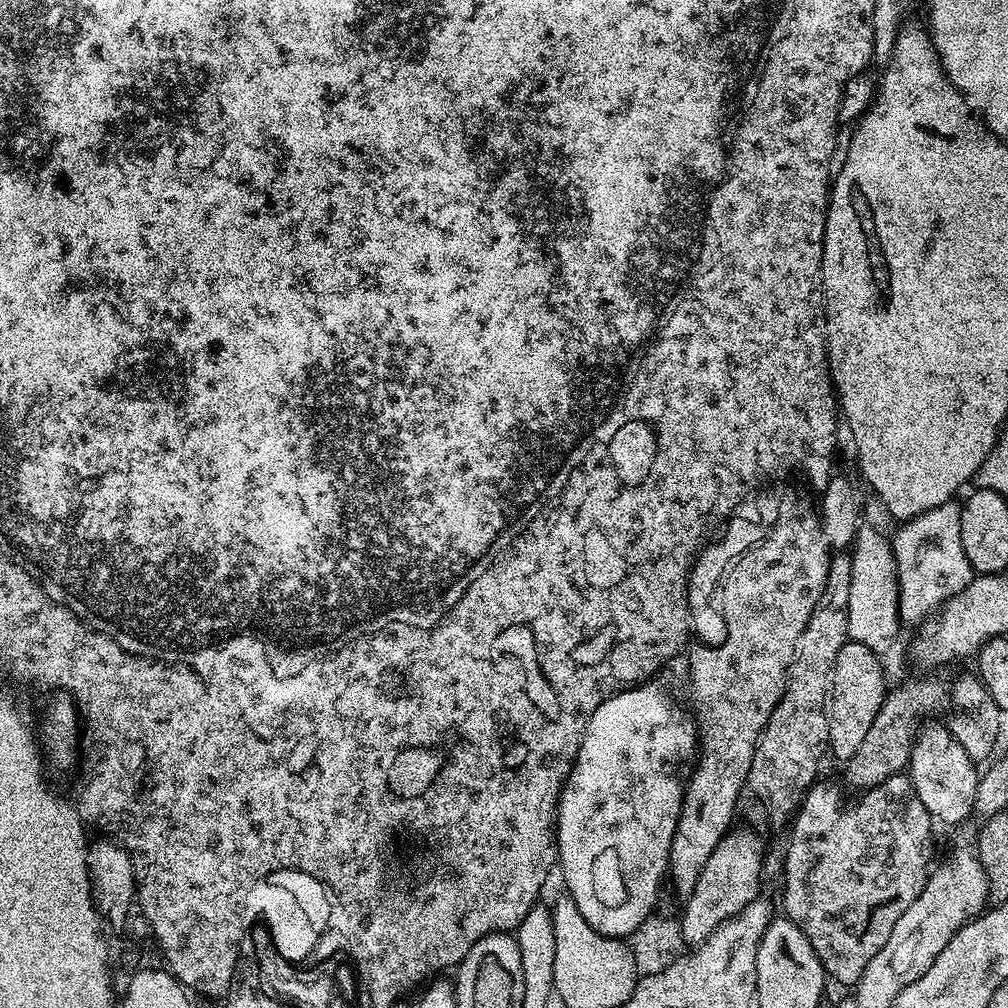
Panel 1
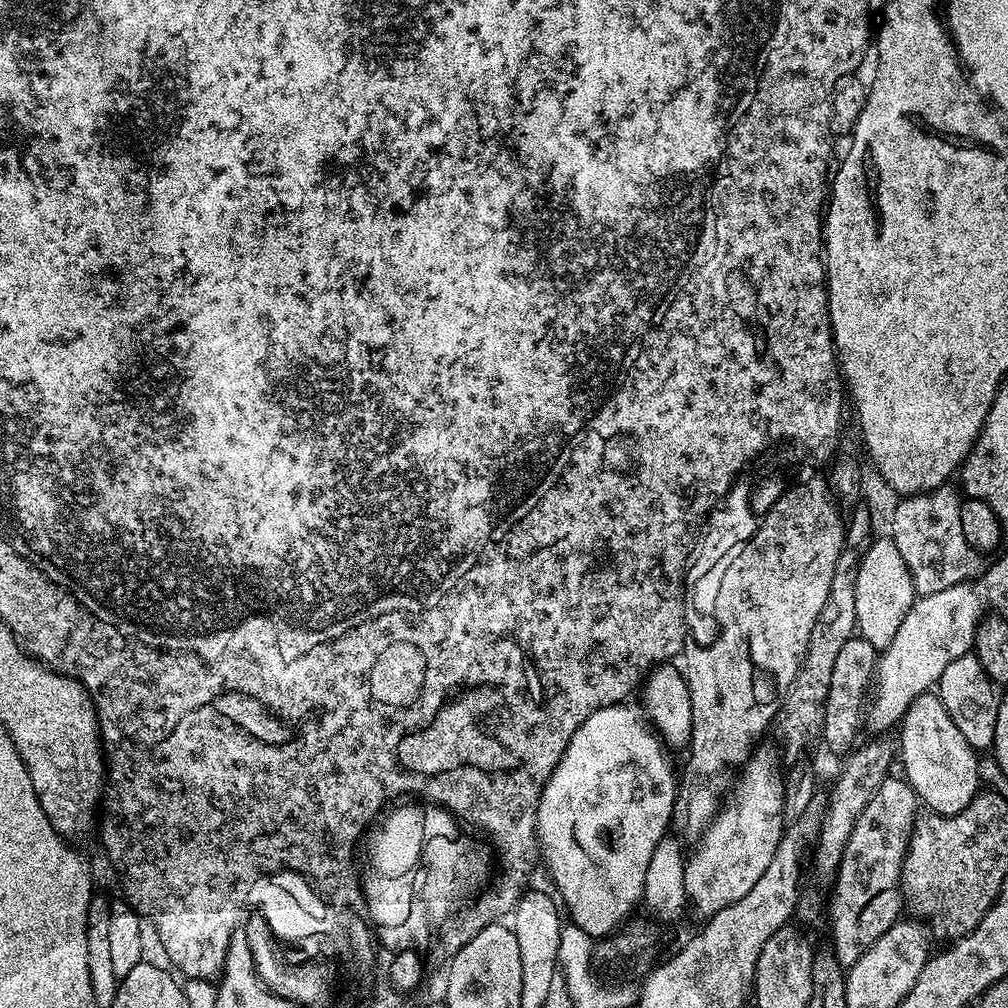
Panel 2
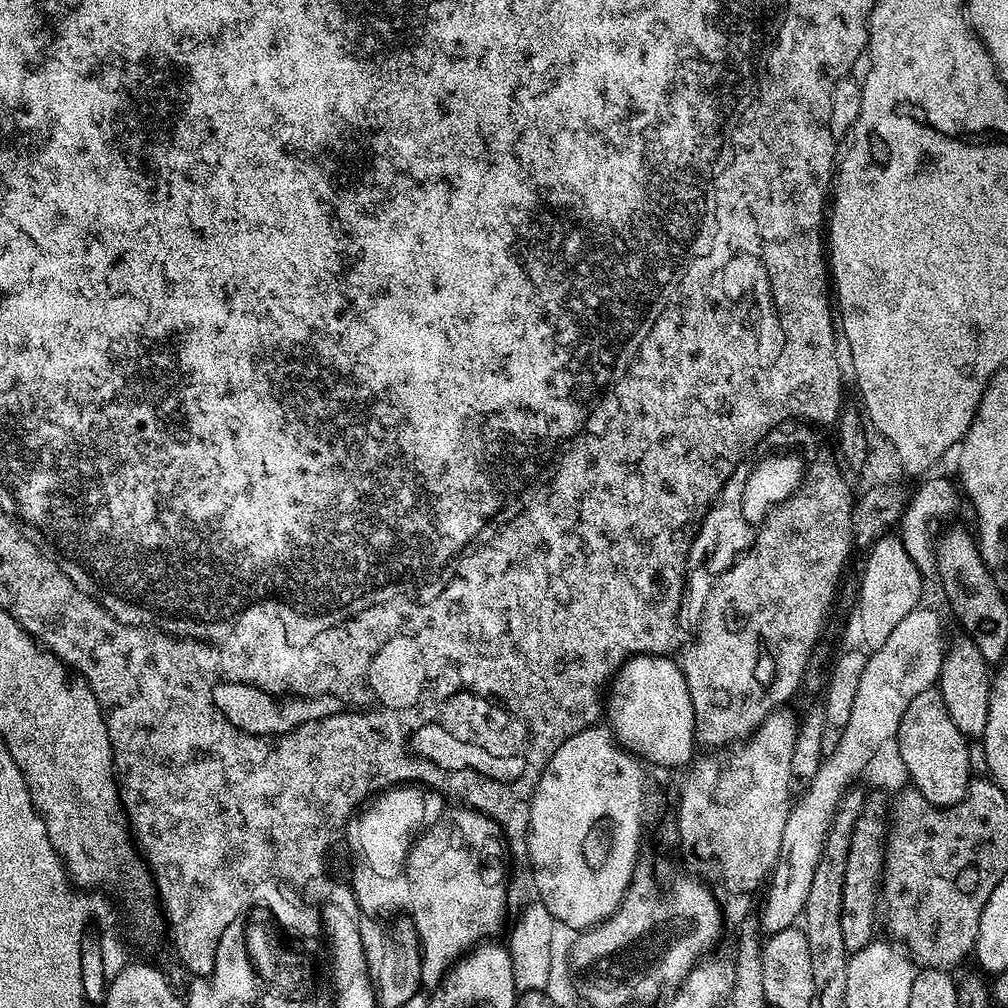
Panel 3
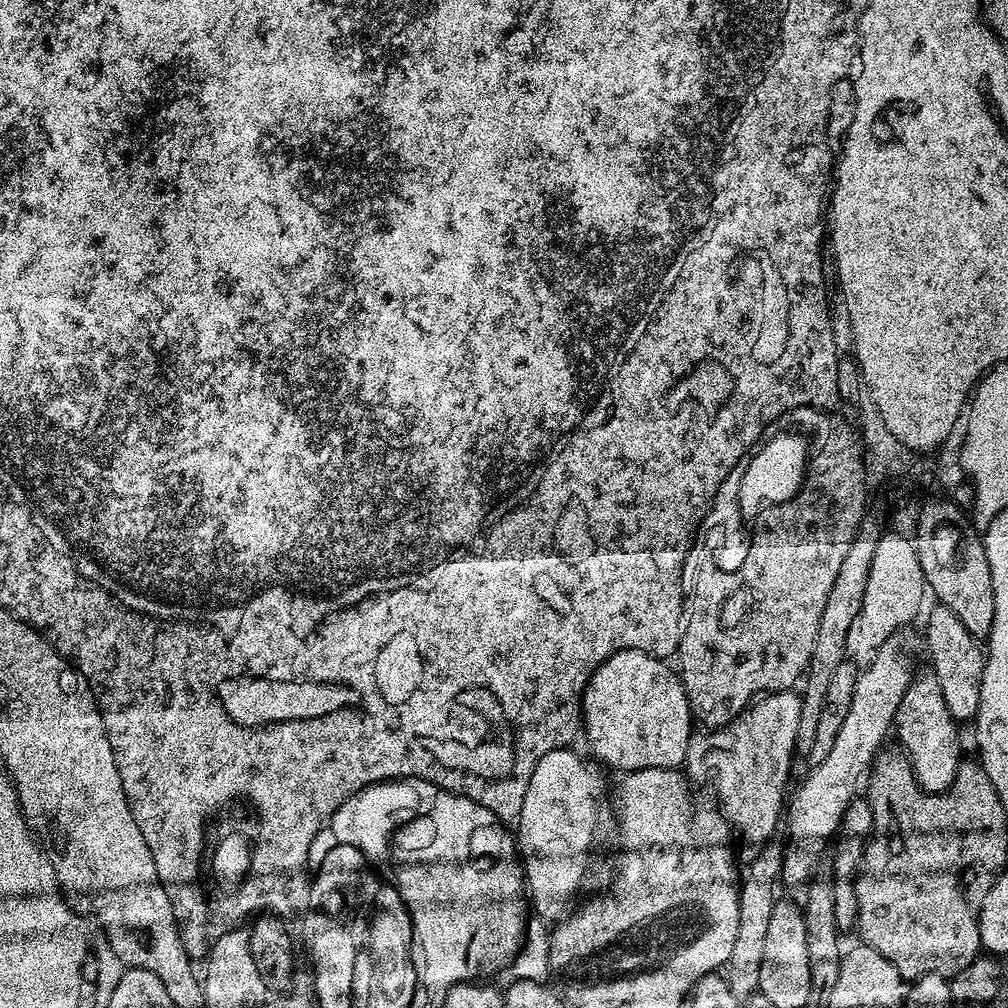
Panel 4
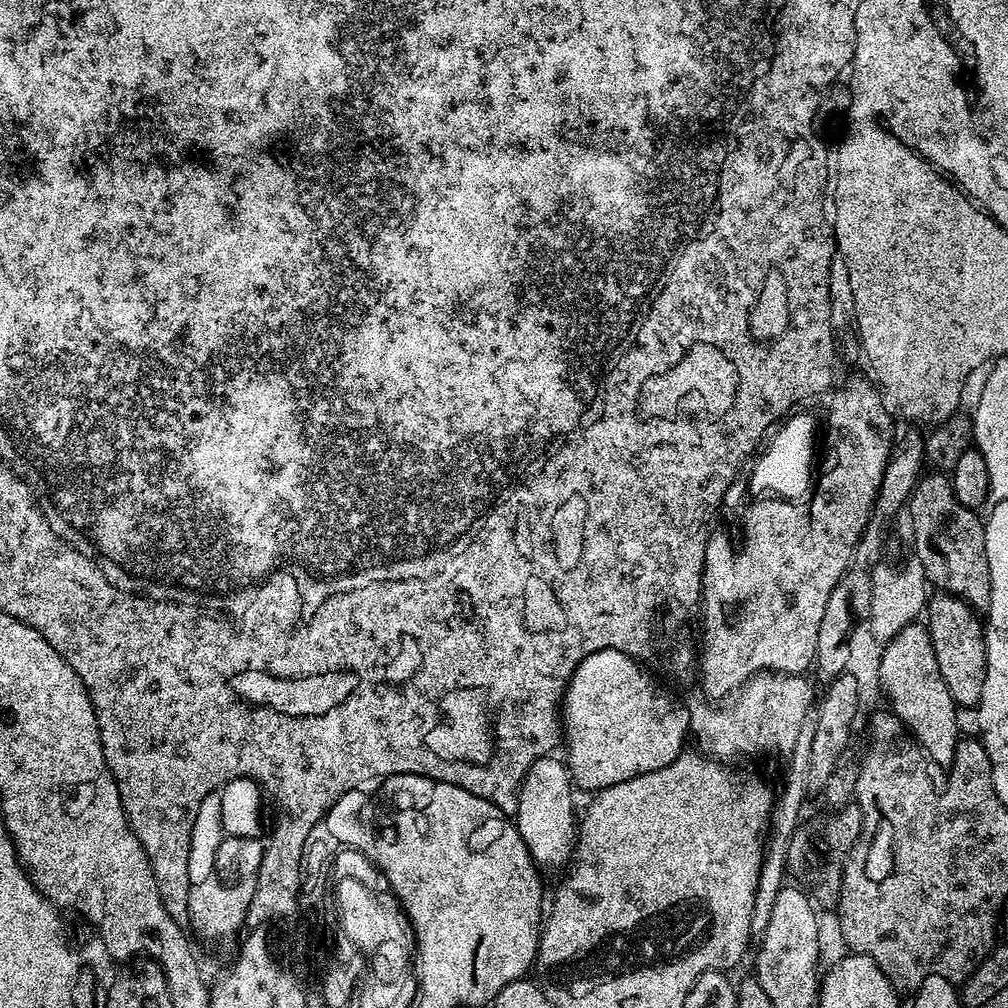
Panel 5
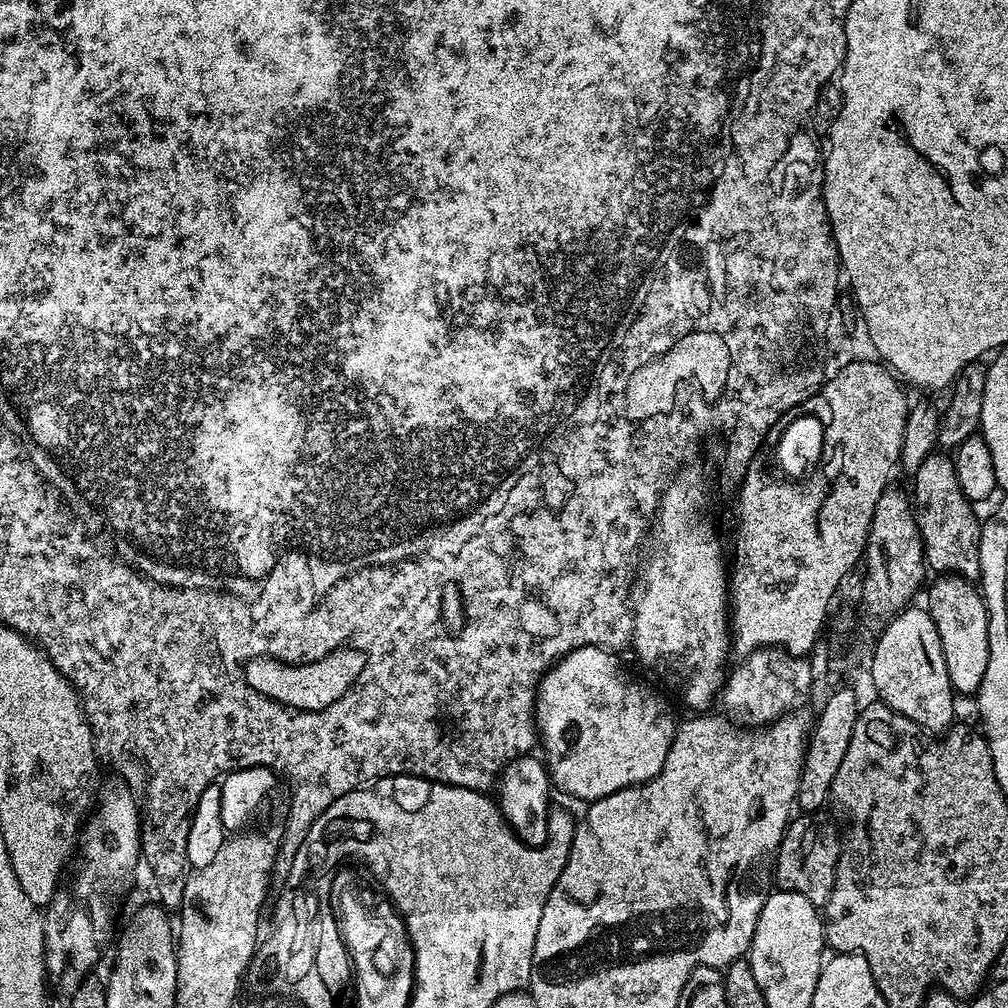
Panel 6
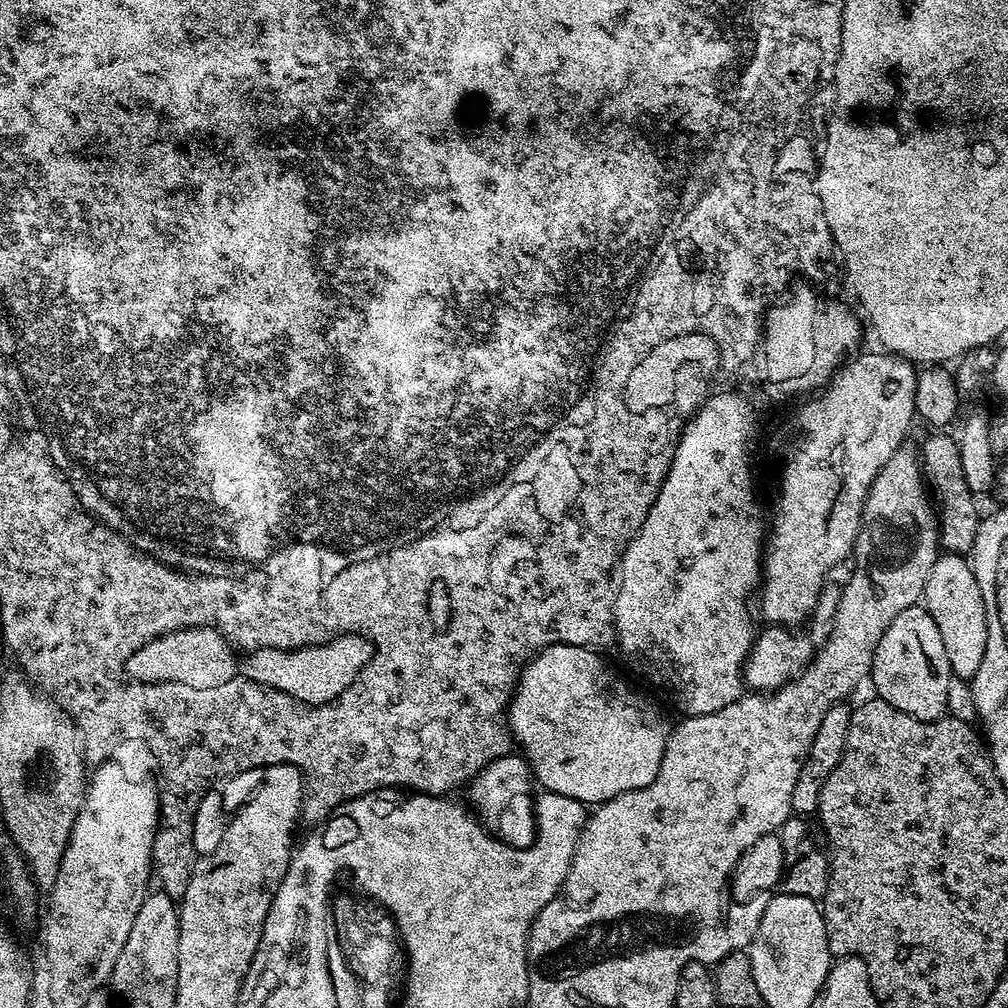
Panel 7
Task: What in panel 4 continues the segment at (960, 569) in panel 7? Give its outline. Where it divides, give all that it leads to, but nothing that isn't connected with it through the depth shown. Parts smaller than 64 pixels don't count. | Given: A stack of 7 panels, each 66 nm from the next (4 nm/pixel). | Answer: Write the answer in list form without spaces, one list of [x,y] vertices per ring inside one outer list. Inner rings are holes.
[[[936,606],[928,616],[928,652],[932,655],[931,671],[938,678],[938,686],[942,686],[942,698],[946,698],[946,710],[950,710],[957,722],[975,721],[986,659],[981,641],[966,630],[958,620],[958,614],[949,608]]]

